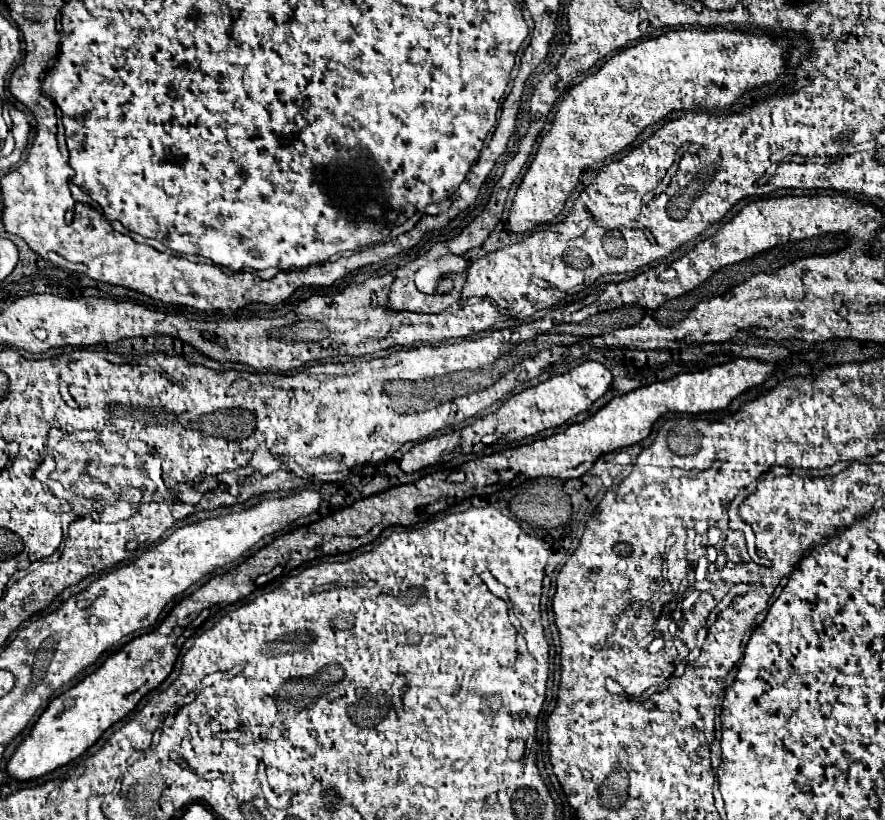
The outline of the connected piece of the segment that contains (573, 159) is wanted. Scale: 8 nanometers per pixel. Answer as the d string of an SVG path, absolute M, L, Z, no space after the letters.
M672 29L656 39L642 41L634 47L628 47L608 59L598 73L588 75L582 83L568 89L564 99L558 105L556 117L552 121L550 131L542 137L536 157L526 171L510 215L508 223L514 233L530 231L536 225L550 223L562 209L578 183L578 177L584 169L600 163L602 159L618 153L626 145L630 145L640 131L648 125L664 119L674 109L712 109L712 107L728 107L732 105L746 89L760 87L772 83L778 75L782 75L786 59L784 49L788 43L774 41L760 33L740 33L740 31L702 31L702 29Z

